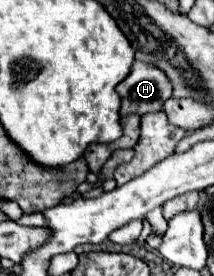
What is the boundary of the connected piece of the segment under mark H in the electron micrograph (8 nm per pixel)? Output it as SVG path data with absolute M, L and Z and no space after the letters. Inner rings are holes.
M135 62L129 76L117 86L121 96L121 114L159 112L163 102L171 96L169 78L159 68L145 62Z

